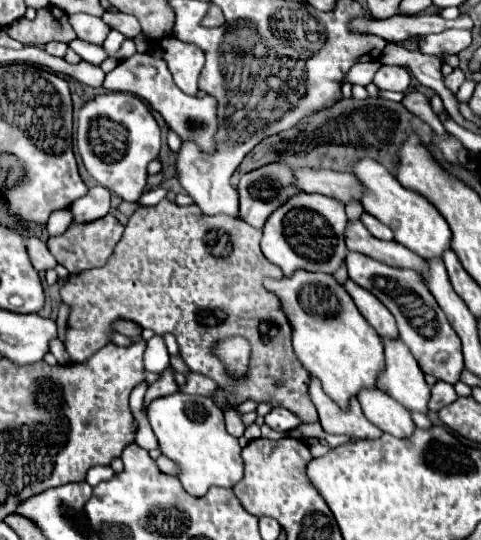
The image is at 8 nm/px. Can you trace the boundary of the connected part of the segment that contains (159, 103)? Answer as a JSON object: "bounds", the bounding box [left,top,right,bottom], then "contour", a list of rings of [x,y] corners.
{"bounds":[104,54,218,152],"contour":[[[134,54],[126,60],[122,60],[112,72],[106,74],[104,88],[110,92],[130,92],[142,100],[146,100],[154,110],[158,110],[172,132],[180,136],[184,142],[198,144],[204,152],[214,152],[216,142],[214,134],[218,132],[218,102],[212,96],[188,96],[184,94],[172,80],[172,74],[168,70],[168,64],[164,60],[158,60],[150,54]]]}

